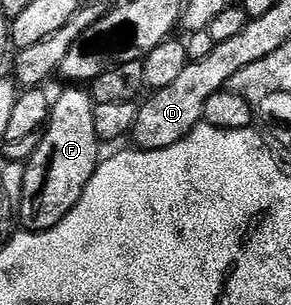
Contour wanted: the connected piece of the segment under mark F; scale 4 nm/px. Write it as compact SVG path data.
M77 85L66 88L58 99L56 96L52 100L49 122L43 128L42 141L34 155L24 164L19 223L21 219L20 226L27 231L46 231L59 225L59 221L63 221L63 217L75 209L79 197L83 197L83 189L87 189L87 181L91 181L99 162L92 94Z

